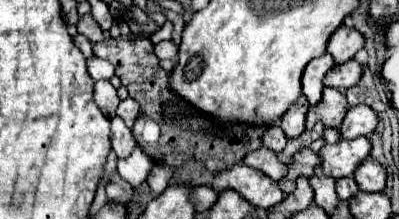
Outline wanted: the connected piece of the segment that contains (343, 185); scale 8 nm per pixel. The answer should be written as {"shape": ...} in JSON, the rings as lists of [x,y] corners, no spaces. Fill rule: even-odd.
{"shape":[[[344,177],[344,179],[336,179],[336,191],[338,191],[338,197],[342,201],[348,201],[350,197],[354,197],[358,193],[358,185],[352,177]]]}

